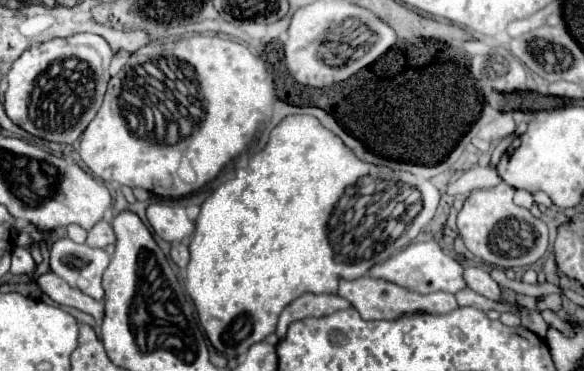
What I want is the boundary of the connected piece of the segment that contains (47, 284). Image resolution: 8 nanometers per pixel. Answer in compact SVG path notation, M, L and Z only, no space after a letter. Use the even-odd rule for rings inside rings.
M45 272L43 276L35 278L35 284L41 288L41 292L45 292L59 306L71 306L71 308L83 310L83 312L91 314L95 320L101 320L103 318L103 302L97 302L91 296L83 294L81 290L71 288L57 274Z

